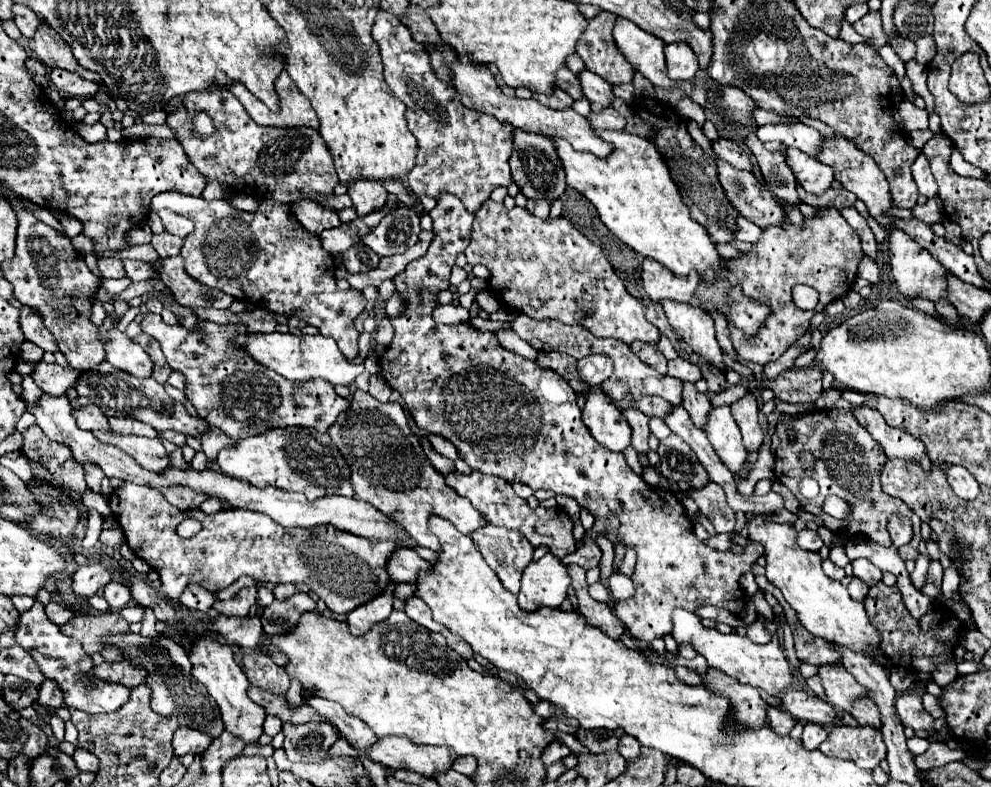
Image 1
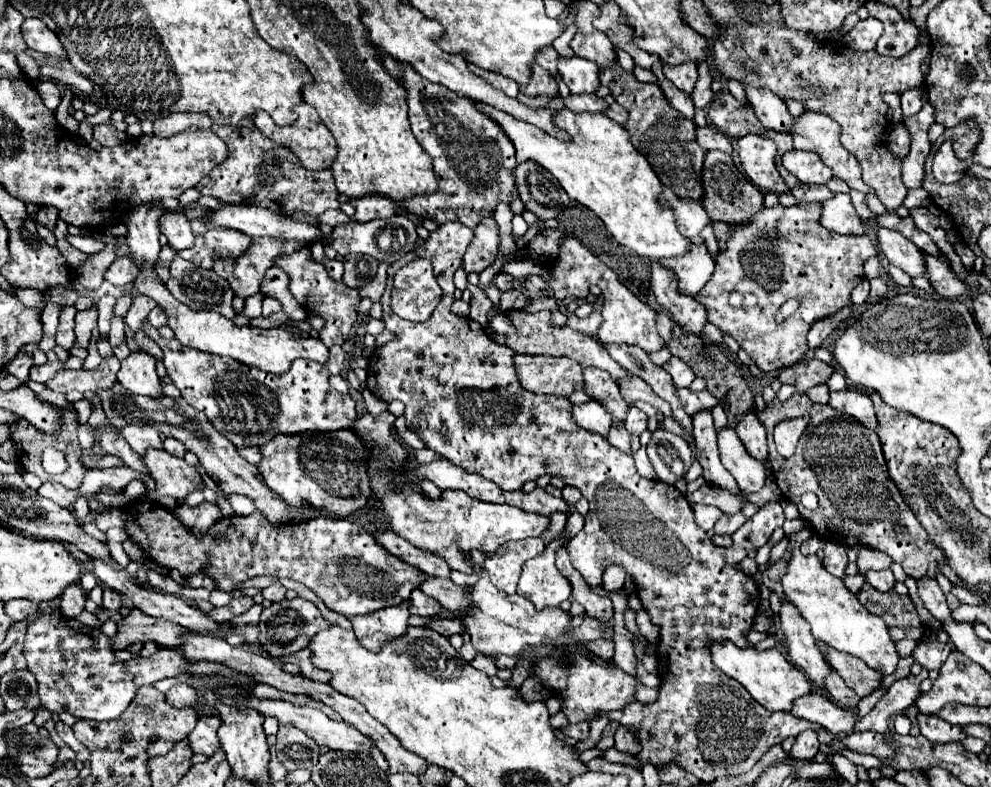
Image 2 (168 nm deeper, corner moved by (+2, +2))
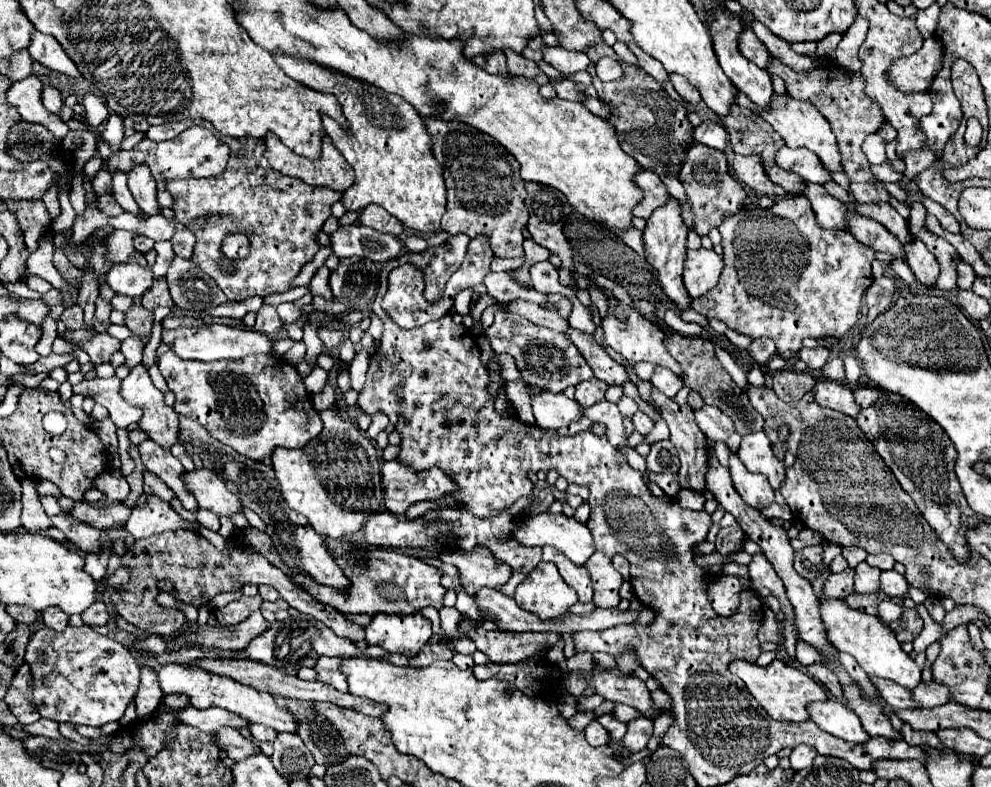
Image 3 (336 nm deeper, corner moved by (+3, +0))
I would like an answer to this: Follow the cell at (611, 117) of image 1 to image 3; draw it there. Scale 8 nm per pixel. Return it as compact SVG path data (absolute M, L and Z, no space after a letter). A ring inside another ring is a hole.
M563 79L563 81L549 81L555 91L557 91L557 97L561 99L567 99L567 101L583 101L585 97L577 91L577 85L571 81L571 79Z

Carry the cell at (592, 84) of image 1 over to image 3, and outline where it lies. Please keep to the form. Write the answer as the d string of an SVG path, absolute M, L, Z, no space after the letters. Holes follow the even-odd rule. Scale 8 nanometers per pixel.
M543 47L543 59L553 65L557 71L561 71L563 75L571 75L577 71L585 71L589 65L589 57L585 53L571 53L563 47Z

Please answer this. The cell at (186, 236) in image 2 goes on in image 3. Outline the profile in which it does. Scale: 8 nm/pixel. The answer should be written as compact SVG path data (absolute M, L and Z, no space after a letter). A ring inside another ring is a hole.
M171 241L155 243L155 251L157 251L157 261L153 265L153 275L155 275L155 279L163 279L171 261L173 261L173 257L175 257L175 253L171 249Z

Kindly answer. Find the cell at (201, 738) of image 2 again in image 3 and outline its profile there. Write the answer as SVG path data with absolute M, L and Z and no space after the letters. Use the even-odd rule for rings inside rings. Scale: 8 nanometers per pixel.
M223 729L223 733L215 735L215 743L219 745L219 749L227 751L227 755L233 759L233 761L243 761L255 753L259 753L257 745L243 737L237 729Z

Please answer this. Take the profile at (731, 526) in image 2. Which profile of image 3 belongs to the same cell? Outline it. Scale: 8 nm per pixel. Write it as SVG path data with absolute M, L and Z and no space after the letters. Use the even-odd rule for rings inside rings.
M725 527L717 533L717 541L715 541L715 549L721 555L731 555L735 551L741 549L745 539L745 533L739 527Z

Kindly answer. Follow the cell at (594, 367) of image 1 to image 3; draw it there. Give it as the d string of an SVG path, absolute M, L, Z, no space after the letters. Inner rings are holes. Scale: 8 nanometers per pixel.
M593 377L593 379L581 381L575 387L575 401L585 403L589 407L589 405L595 405L597 401L601 401L605 397L605 391L607 391L607 383Z

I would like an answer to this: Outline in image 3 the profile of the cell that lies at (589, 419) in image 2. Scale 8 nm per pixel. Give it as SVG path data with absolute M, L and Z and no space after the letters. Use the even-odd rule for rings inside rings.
M539 393L531 399L531 409L535 415L537 427L543 429L559 429L569 425L575 419L581 419L583 415L579 413L579 403L573 399L567 399L563 393L553 395L553 393Z

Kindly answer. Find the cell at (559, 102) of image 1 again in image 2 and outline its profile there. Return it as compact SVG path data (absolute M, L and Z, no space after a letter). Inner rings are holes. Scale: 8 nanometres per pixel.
M534 65L532 69L532 79L528 83L528 87L520 87L520 91L524 95L530 97L538 97L538 95L548 95L548 97L556 97L558 95L558 85L554 81L554 77L540 65Z

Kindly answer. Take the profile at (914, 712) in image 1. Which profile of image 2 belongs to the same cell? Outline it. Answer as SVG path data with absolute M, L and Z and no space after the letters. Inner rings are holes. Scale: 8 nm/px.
M918 713L916 715L916 721L918 721L918 727L920 727L920 733L934 741L934 743L948 743L948 741L962 741L966 737L966 733L958 727L958 725L952 725L944 719L940 719L938 715L924 715L924 713Z

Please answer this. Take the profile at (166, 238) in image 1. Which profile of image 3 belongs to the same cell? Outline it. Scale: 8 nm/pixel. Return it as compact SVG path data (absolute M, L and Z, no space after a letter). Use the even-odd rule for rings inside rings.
M159 279L159 281L155 281L155 283L153 283L151 291L147 291L147 293L143 295L141 305L143 305L145 309L149 309L149 311L153 311L153 309L155 309L155 307L159 307L159 305L169 307L169 309L173 309L173 307L175 307L175 303L171 301L171 295L169 295L169 289L167 289L165 279Z

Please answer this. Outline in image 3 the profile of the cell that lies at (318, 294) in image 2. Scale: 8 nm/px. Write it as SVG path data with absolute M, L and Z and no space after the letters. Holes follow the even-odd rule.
M321 267L315 277L311 279L309 283L309 289L311 289L311 295L321 295L325 299L333 299L331 297L331 289L329 289L329 269L327 267Z

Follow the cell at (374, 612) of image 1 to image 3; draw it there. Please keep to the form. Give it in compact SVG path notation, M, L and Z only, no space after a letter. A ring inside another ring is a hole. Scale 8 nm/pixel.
M377 613L365 627L369 645L379 645L389 653L415 657L421 647L433 637L431 621L421 613L415 615L385 615Z

